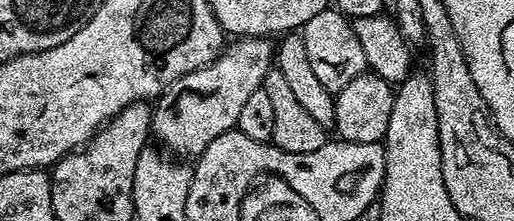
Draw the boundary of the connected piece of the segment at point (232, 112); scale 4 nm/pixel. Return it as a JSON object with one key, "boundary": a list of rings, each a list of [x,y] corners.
{"boundary":[[[241,37],[233,40],[209,65],[182,75],[182,79],[160,94],[152,111],[155,140],[157,137],[161,141],[159,144],[177,158],[199,157],[210,143],[214,143],[214,139],[218,139],[218,135],[236,128],[242,106],[254,91],[263,86],[264,77],[273,65],[274,45],[269,38]]]}

